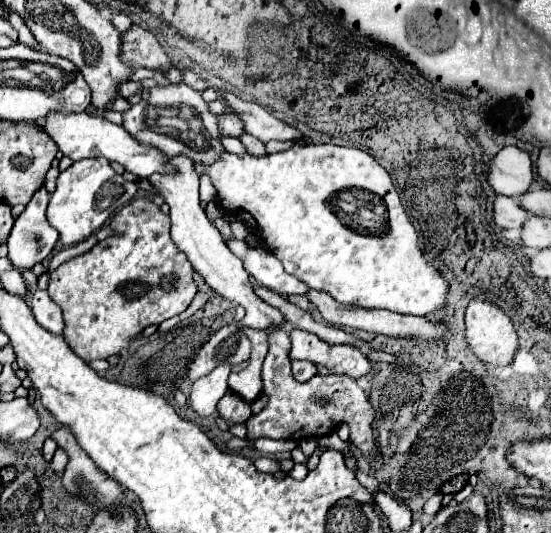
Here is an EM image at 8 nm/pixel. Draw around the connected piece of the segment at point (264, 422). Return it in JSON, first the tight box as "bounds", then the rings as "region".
{"bounds":[245,328,383,470],"region":[[[273,328],[273,332],[269,334],[269,354],[265,358],[263,364],[263,384],[265,384],[265,394],[267,394],[267,406],[259,412],[253,414],[245,424],[247,424],[247,438],[249,440],[257,440],[261,436],[269,436],[269,438],[291,438],[291,440],[303,440],[303,438],[321,438],[331,434],[337,426],[347,424],[349,426],[349,444],[353,444],[355,448],[361,450],[361,454],[371,462],[373,470],[381,470],[383,468],[383,456],[379,452],[375,434],[373,434],[373,408],[369,404],[367,394],[363,392],[363,388],[357,384],[355,378],[340,374],[320,375],[316,374],[309,382],[301,384],[293,378],[291,374],[291,360],[289,360],[289,340],[285,340],[285,328]]]}

